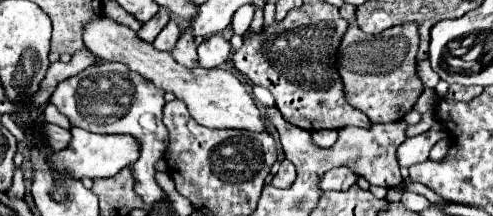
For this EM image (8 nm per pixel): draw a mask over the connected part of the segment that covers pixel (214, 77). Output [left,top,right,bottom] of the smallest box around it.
[82,17,268,133]

